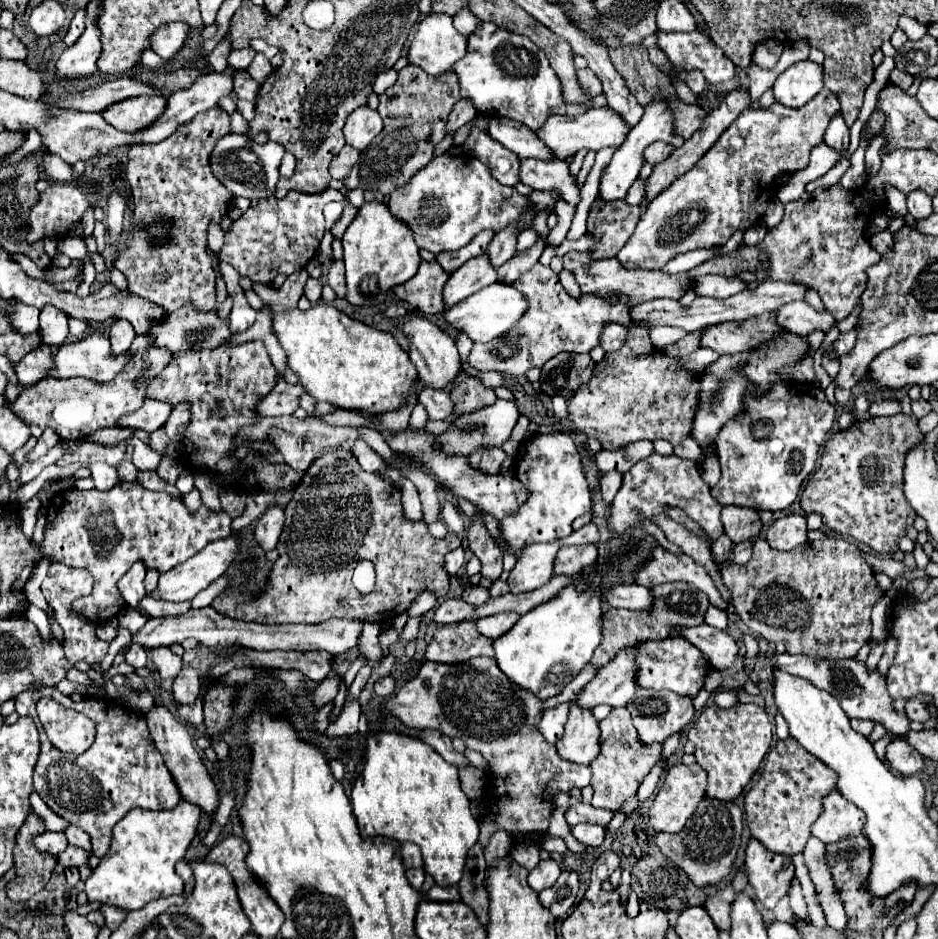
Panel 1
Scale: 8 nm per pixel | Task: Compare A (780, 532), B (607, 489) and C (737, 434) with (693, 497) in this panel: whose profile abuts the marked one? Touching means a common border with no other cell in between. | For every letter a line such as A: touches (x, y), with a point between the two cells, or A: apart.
A: apart
B: touches (617, 490)
C: touches (714, 499)

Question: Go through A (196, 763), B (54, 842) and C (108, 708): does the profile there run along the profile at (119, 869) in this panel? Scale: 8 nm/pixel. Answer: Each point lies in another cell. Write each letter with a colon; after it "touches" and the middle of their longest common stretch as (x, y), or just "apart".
A: touches (193, 803)
B: apart
C: touches (128, 813)

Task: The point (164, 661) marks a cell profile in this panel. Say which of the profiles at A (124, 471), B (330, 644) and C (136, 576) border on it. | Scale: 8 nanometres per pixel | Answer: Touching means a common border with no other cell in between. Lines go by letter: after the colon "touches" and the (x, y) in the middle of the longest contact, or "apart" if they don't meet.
A: apart
B: touches (159, 646)
C: apart

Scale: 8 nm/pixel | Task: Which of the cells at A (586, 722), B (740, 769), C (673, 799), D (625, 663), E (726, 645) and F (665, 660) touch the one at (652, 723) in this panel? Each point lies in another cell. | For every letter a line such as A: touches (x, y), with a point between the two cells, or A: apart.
A: apart
B: touches (692, 720)
C: apart
D: touches (632, 697)
E: apart
F: touches (666, 689)

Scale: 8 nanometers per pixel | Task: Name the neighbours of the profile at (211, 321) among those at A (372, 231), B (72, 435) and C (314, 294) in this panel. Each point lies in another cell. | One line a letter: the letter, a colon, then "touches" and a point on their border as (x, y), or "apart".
A: apart
B: touches (162, 348)
C: apart

